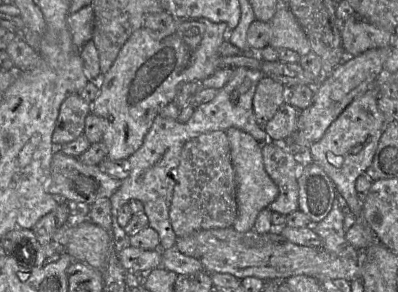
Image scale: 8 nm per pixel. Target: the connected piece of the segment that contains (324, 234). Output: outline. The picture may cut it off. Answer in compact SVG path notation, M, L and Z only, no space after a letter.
M335 198L333 207L329 214L320 222L312 223L312 230L322 240L322 248L340 257L356 258L358 250L346 241L344 233L344 212Z

